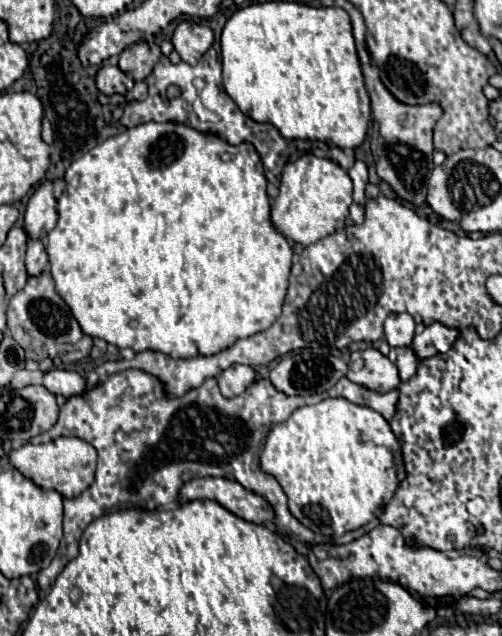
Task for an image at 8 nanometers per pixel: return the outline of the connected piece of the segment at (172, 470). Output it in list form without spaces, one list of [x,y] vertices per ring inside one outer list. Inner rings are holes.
[[[137,368],[115,372],[107,382],[69,398],[61,406],[57,424],[29,442],[35,444],[59,436],[77,436],[95,446],[99,464],[95,482],[81,496],[63,500],[63,540],[53,562],[37,574],[39,594],[45,596],[67,562],[78,556],[81,534],[93,520],[125,508],[139,506],[143,510],[155,510],[165,504],[173,506],[181,484],[199,476],[235,480],[249,492],[263,496],[267,504],[273,506],[279,534],[307,544],[327,542],[327,538],[313,534],[289,512],[287,498],[277,480],[263,474],[259,468],[259,458],[271,426],[287,420],[291,412],[303,404],[307,404],[307,398],[283,396],[275,392],[269,380],[257,380],[243,394],[223,398],[217,378],[207,378],[201,386],[171,398],[157,376]]]

